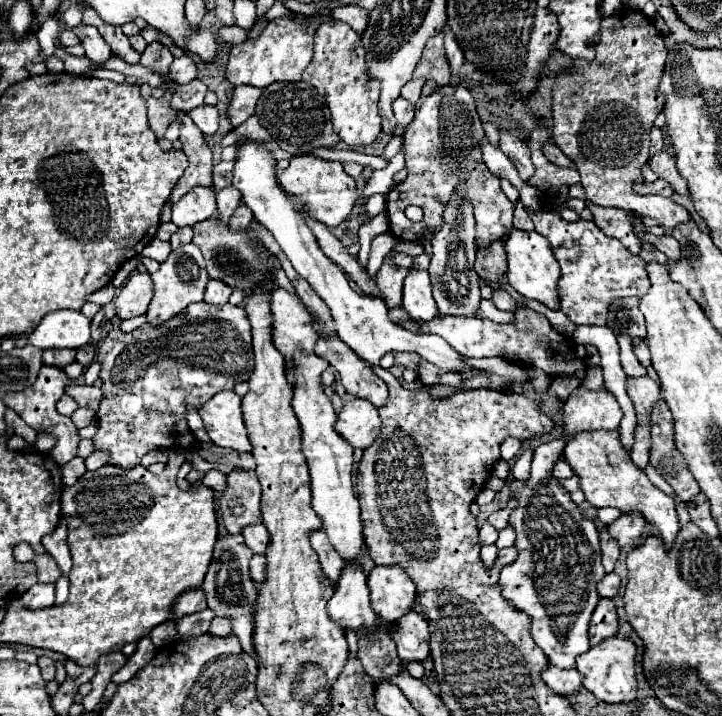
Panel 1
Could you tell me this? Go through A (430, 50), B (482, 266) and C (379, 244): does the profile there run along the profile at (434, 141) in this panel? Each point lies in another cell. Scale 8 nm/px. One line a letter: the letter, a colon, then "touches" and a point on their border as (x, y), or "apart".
A: touches (437, 83)
B: touches (489, 245)
C: touches (393, 235)

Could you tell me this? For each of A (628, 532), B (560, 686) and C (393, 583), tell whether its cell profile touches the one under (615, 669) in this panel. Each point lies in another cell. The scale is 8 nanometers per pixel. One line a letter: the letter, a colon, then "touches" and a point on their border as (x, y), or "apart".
A: apart
B: touches (581, 676)
C: apart

